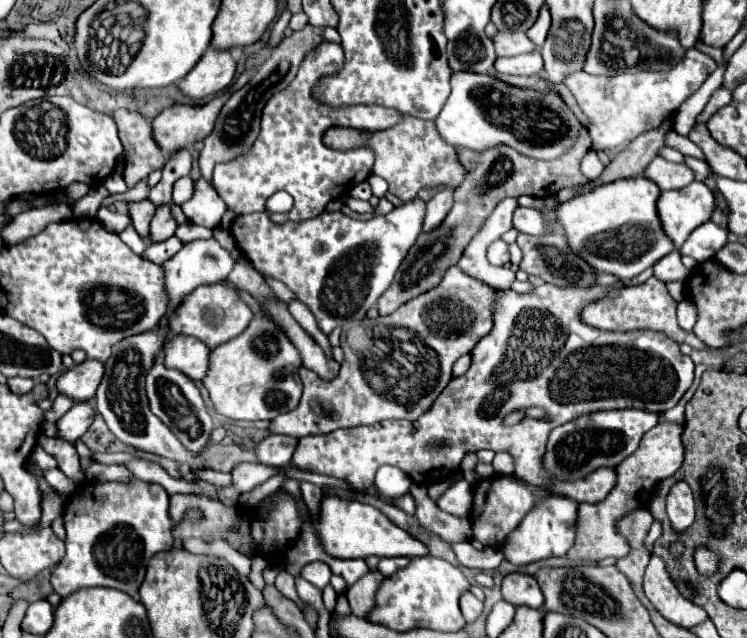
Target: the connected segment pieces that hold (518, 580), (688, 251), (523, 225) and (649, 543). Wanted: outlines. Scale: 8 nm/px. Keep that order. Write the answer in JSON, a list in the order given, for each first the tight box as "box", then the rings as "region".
[{"box":[501,573,543,607],"region":[[[509,573],[501,585],[503,599],[515,607],[543,607],[543,593],[535,581],[535,577],[525,573]]]},{"box":[681,221,727,263],"region":[[[707,221],[699,225],[683,243],[681,255],[689,255],[695,261],[703,263],[715,257],[715,253],[727,243],[727,231],[715,225],[713,221]]]},{"box":[513,207,559,235],"region":[[[517,207],[517,209],[515,209],[513,227],[515,227],[517,231],[529,233],[529,235],[543,235],[543,233],[553,233],[555,229],[559,229],[557,223],[551,223],[549,227],[545,227],[543,217],[539,215],[539,211],[527,209],[527,207]]]},{"box":[644,521,661,552],"region":[[[654,521],[644,541],[645,547],[649,552],[652,552],[654,542],[660,537],[661,533],[661,524],[658,521]]]}]

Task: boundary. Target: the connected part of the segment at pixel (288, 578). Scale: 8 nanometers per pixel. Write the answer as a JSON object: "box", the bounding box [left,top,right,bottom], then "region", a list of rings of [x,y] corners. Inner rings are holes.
{"box":[275,571,303,607],"region":[[[281,571],[281,573],[277,575],[277,579],[275,579],[275,587],[277,587],[285,597],[289,597],[289,599],[295,601],[299,607],[303,607],[303,601],[299,599],[299,595],[297,595],[297,591],[295,591],[295,581],[293,581],[293,575],[291,575],[291,573]]]}

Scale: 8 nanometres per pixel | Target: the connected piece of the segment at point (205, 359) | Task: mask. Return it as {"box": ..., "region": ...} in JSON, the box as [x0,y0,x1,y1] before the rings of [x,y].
{"box":[163,335,209,381],"region":[[[175,335],[163,345],[165,365],[185,373],[193,381],[201,381],[209,367],[209,349],[203,341],[187,335]]]}

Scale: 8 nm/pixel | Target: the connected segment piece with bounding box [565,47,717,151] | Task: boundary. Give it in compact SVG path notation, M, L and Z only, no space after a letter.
M691 47L685 51L683 59L667 71L637 71L613 77L587 75L585 71L579 71L575 75L569 75L565 85L589 119L587 131L591 135L593 149L609 151L613 147L629 143L649 129L659 127L659 123L671 117L679 109L679 105L689 99L715 69L717 63L713 61L713 57L699 51L697 47Z

